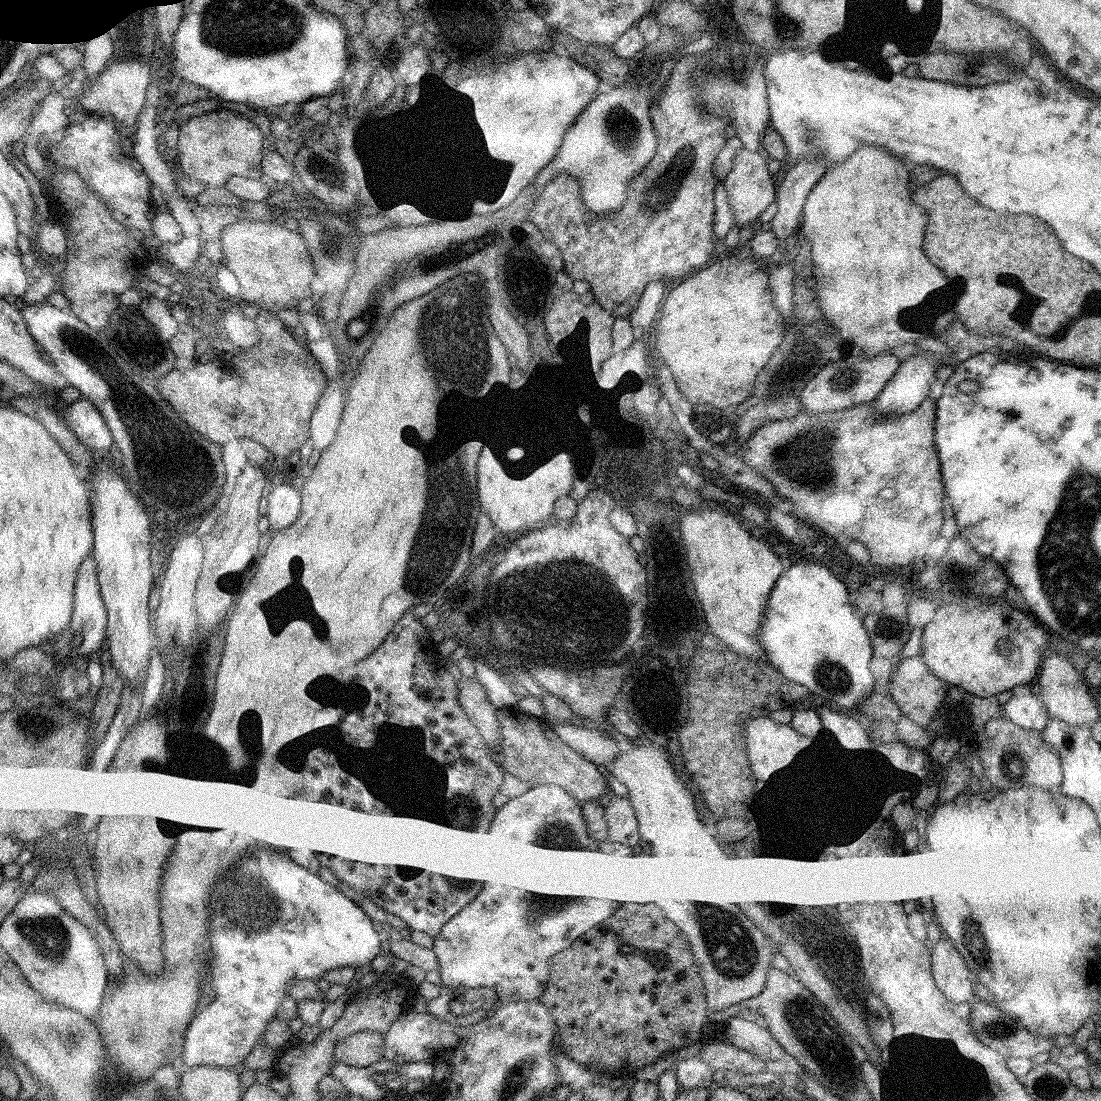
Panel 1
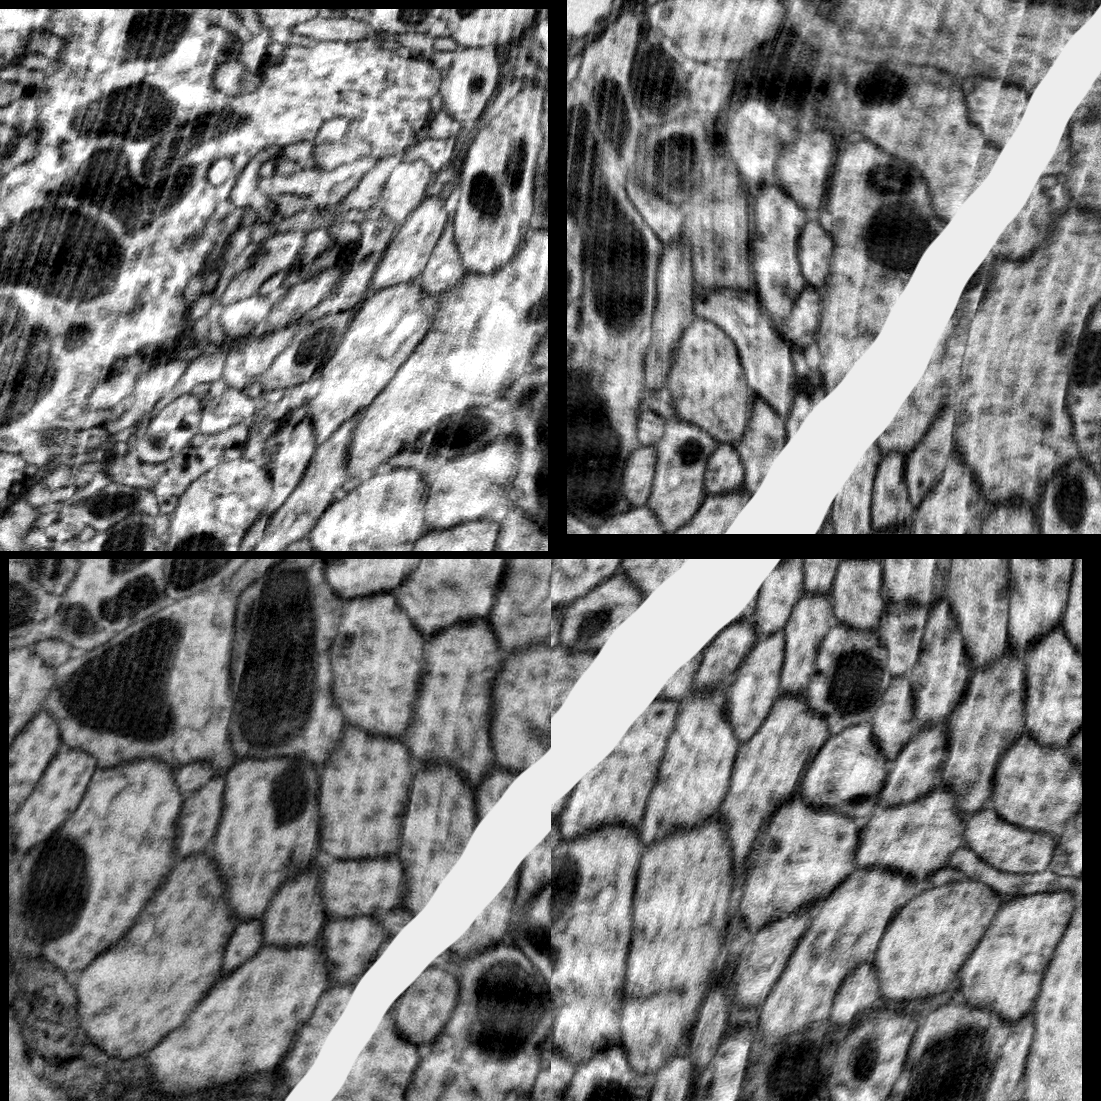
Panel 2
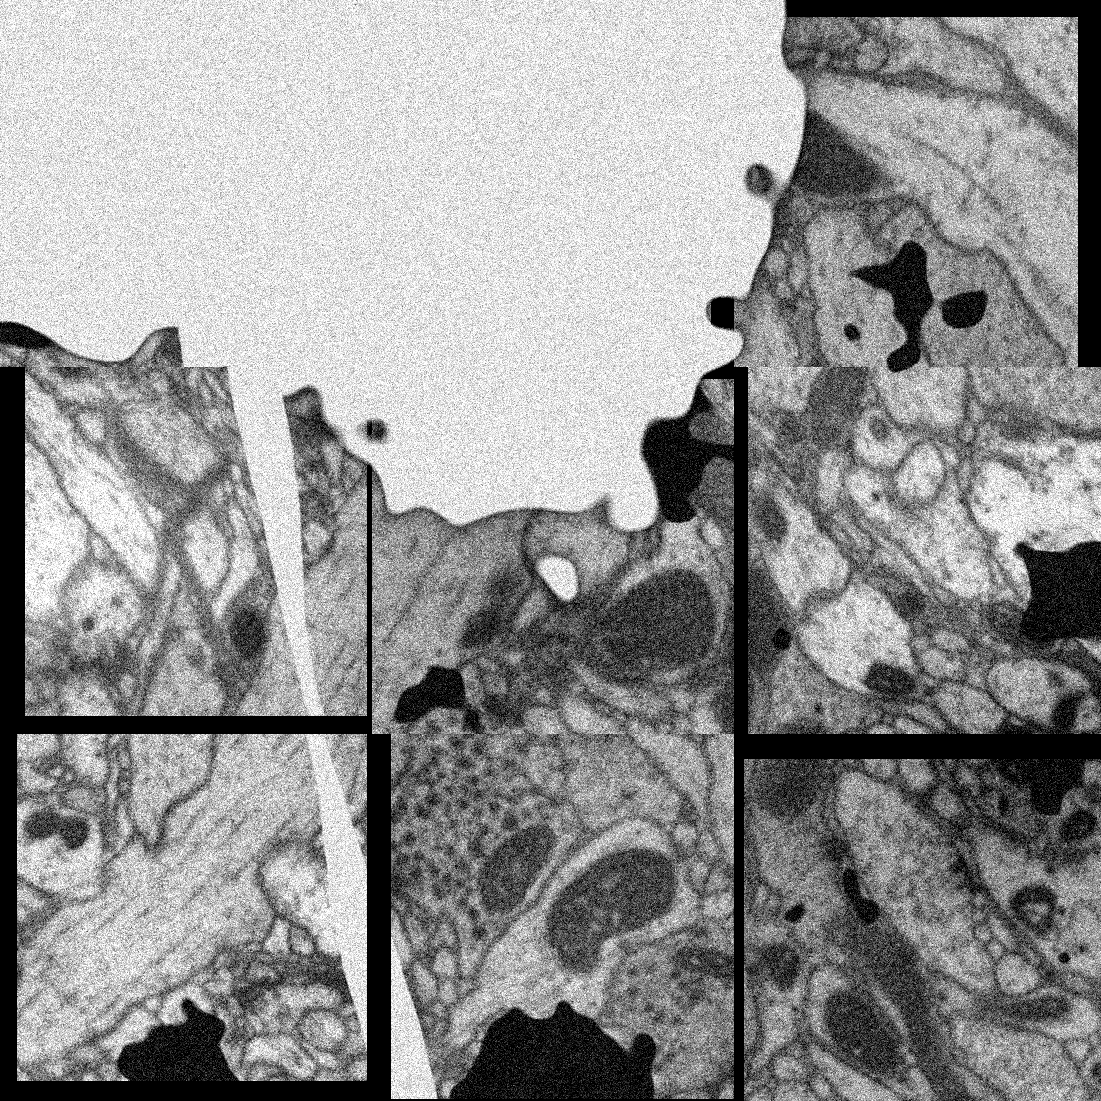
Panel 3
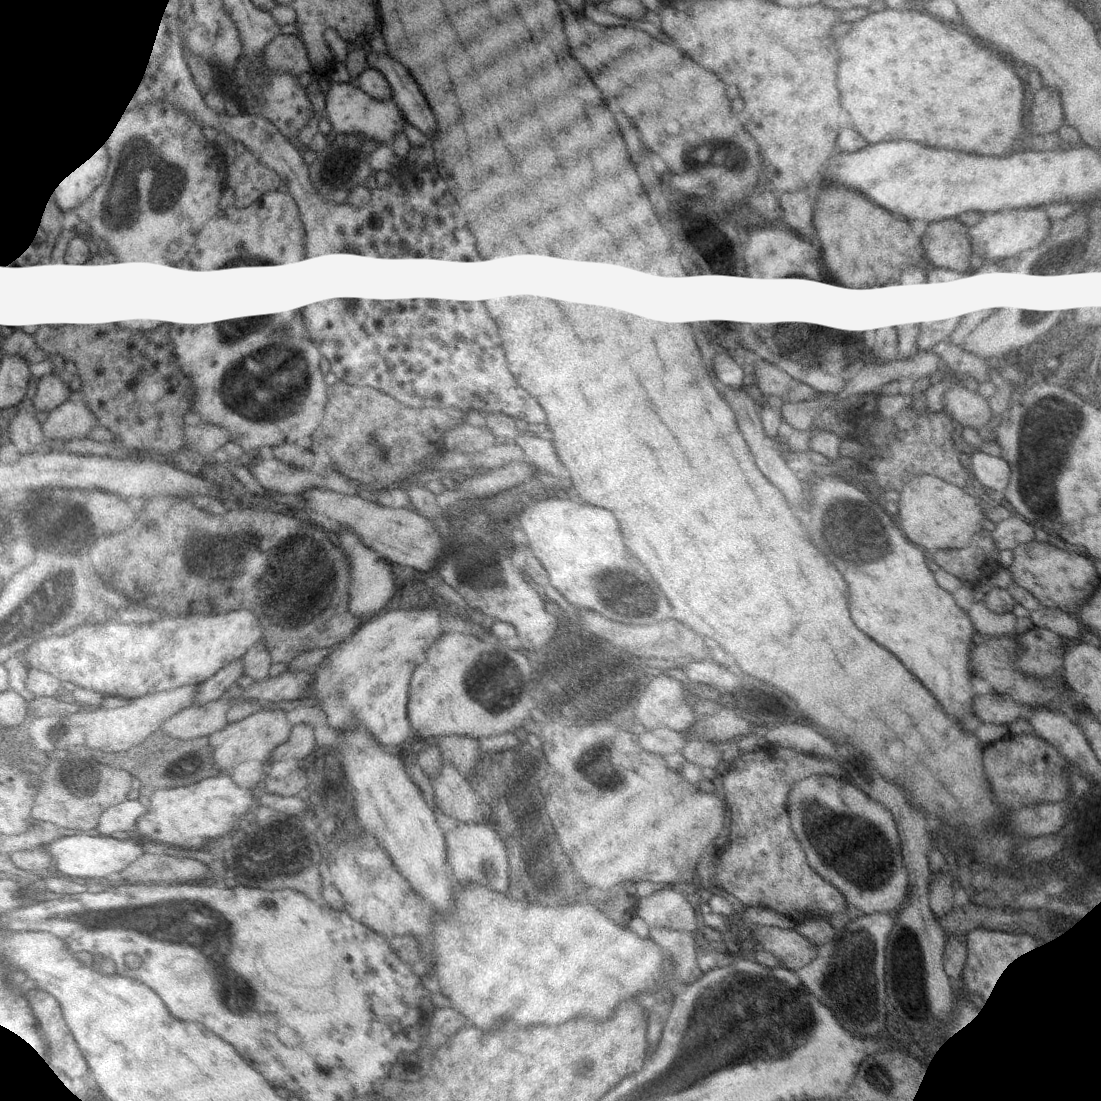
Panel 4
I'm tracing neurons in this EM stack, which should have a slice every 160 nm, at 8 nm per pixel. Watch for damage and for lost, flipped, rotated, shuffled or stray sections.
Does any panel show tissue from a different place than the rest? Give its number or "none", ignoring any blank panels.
2

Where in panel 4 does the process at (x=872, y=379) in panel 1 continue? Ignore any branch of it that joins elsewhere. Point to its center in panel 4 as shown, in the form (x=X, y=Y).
(x=475, y=853)

